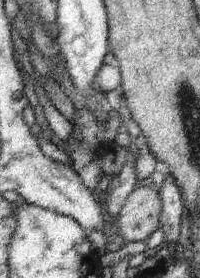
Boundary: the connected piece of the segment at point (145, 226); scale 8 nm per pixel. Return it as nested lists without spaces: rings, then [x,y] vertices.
[[[137,184],[116,217],[120,239],[137,242],[150,238],[150,234],[158,228],[160,202],[154,187]]]

